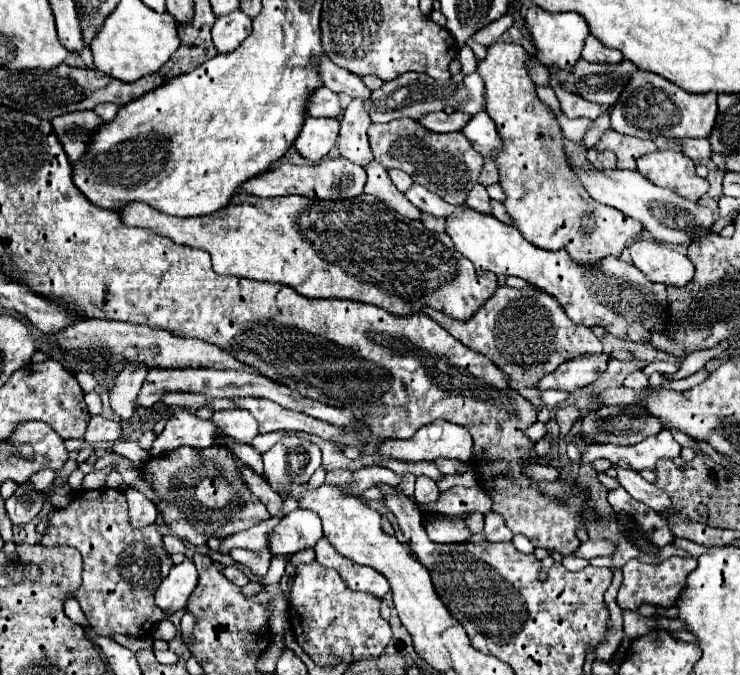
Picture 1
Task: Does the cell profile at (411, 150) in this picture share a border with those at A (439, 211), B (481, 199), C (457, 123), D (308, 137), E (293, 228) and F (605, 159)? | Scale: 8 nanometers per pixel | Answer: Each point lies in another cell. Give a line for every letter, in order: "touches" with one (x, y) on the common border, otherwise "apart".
A: touches (437, 195)
B: touches (470, 191)
C: touches (436, 131)
D: apart
E: apart
F: apart

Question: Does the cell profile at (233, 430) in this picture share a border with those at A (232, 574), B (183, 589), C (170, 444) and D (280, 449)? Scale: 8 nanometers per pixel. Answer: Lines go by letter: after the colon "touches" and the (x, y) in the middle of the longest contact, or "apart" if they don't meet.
A: apart
B: apart
C: touches (215, 429)
D: apart

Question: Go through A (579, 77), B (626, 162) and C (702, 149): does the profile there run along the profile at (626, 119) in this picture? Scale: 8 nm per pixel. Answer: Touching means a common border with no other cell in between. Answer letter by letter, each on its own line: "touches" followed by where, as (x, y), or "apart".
A: touches (624, 87)
B: touches (630, 135)
C: touches (692, 137)

